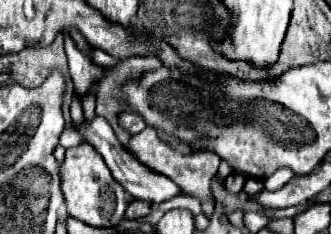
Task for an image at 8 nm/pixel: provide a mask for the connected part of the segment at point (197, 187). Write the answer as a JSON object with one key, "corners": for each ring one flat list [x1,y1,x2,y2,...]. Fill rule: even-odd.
{"corners":[[146,127,146,129,140,131,138,135,132,135,132,139,130,139,130,143,128,143,126,147,128,147,142,163,146,163,148,167,152,167,152,169,158,171,158,173,168,175,182,191,192,193,192,195,200,201,204,214,208,218,212,217,214,207,216,207,216,201,214,201,214,195,212,195,210,181,212,181,212,177,216,175,218,165,220,165,220,157,218,157,216,153,192,153,192,155,182,155,182,153,170,149,170,147,158,137,156,129,152,129,152,127]]}

